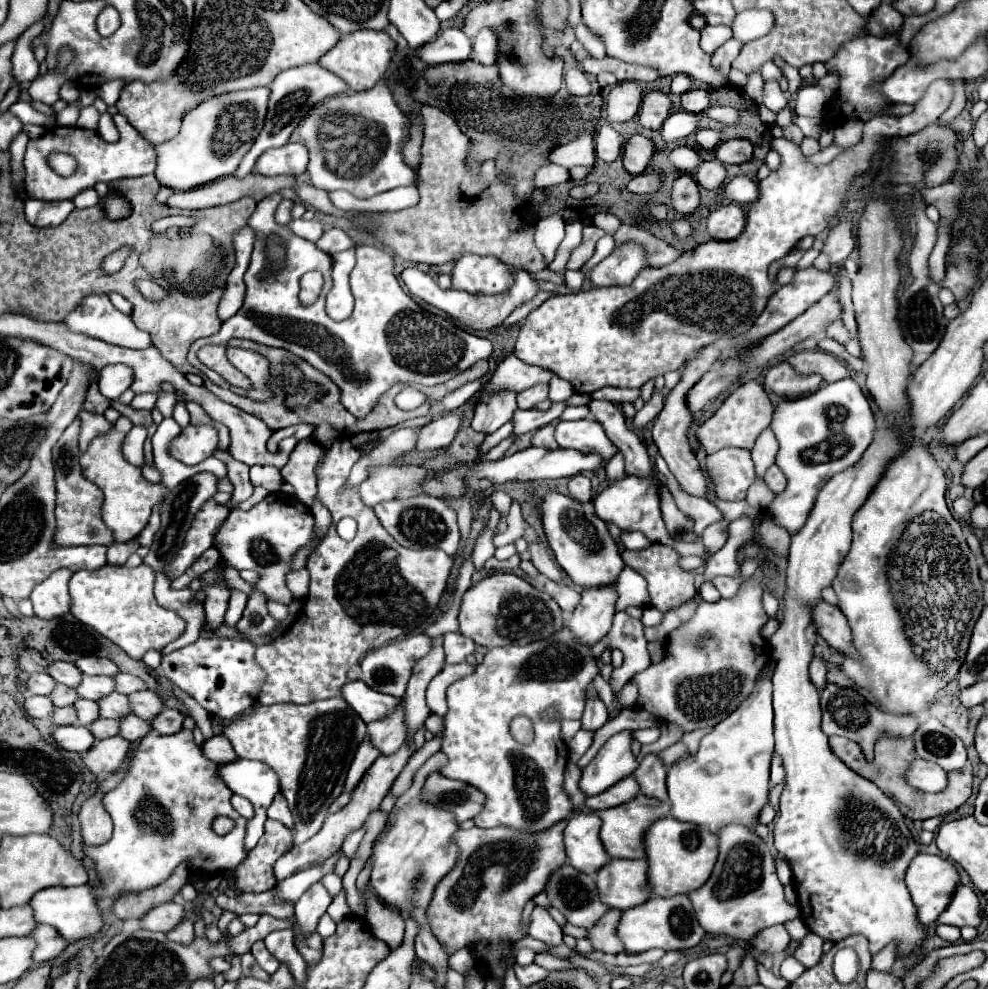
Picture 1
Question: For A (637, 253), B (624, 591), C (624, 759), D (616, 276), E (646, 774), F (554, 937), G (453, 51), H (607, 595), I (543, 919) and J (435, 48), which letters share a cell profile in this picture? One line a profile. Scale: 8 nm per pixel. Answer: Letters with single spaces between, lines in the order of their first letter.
A D
B
C
E
F I
G J
H

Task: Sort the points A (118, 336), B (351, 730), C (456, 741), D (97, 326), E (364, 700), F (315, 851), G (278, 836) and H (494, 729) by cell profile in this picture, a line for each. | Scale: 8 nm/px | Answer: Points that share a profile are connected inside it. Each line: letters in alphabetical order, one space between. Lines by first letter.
A D
B
C H
E
F
G

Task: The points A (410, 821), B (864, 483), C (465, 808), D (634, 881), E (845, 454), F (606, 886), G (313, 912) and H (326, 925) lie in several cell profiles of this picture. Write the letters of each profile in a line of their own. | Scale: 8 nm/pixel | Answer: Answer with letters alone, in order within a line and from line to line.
A
B
C
D F
E
G
H

